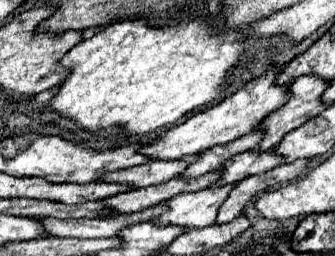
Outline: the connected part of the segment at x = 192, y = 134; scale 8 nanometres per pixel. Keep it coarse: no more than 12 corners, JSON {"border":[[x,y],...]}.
{"border":[[276,73],[140,147],[150,159],[180,159],[230,143],[290,93]]}

